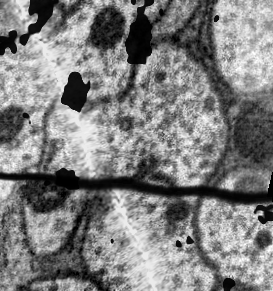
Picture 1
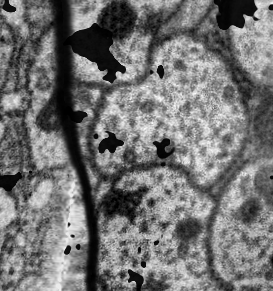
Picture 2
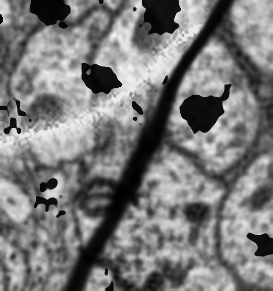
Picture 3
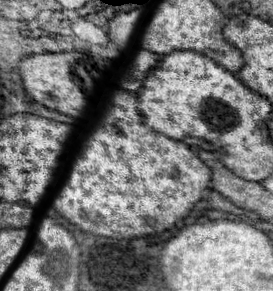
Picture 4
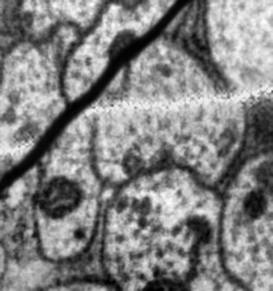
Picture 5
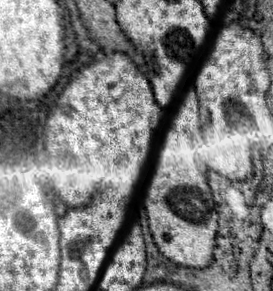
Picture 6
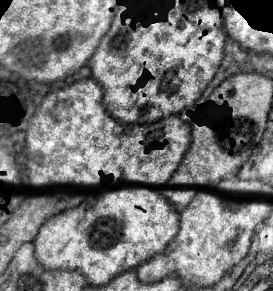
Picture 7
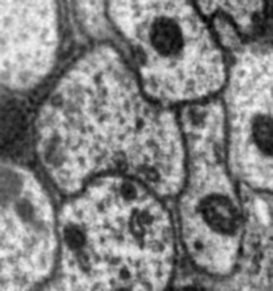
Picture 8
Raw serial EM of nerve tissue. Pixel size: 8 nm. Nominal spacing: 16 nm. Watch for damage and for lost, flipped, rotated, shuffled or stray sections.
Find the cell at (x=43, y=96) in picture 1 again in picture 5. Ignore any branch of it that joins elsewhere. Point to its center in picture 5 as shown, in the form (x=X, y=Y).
(x=32, y=111)

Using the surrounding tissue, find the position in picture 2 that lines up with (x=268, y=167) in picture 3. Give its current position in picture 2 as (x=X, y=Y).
(x=254, y=179)

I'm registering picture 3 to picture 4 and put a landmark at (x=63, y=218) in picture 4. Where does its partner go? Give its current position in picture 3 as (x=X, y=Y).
(x=238, y=164)

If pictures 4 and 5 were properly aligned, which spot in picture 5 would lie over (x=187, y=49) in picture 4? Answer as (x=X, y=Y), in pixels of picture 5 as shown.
(x=60, y=79)

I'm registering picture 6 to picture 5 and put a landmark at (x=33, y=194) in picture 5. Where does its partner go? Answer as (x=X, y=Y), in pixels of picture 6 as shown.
(x=218, y=201)

